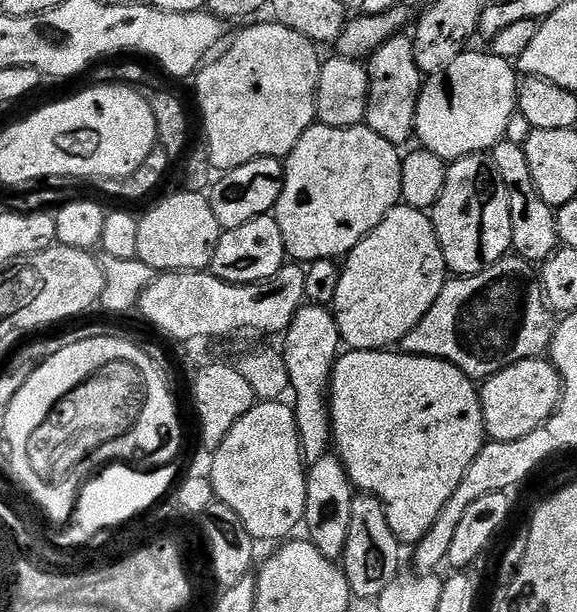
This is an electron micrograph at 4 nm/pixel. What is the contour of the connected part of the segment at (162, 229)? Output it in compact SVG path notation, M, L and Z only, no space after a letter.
M179 191L173 197L160 201L145 217L139 218L138 227L138 251L136 256L142 263L146 263L153 271L166 273L191 273L204 271L211 266L214 259L214 247L218 243L222 232L218 219L214 219L214 211L210 207L207 196L204 193L190 193Z

